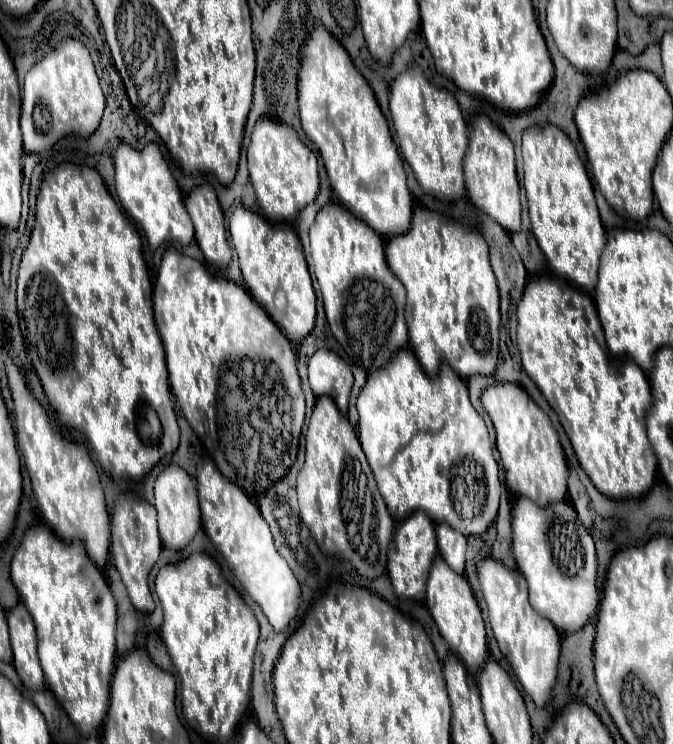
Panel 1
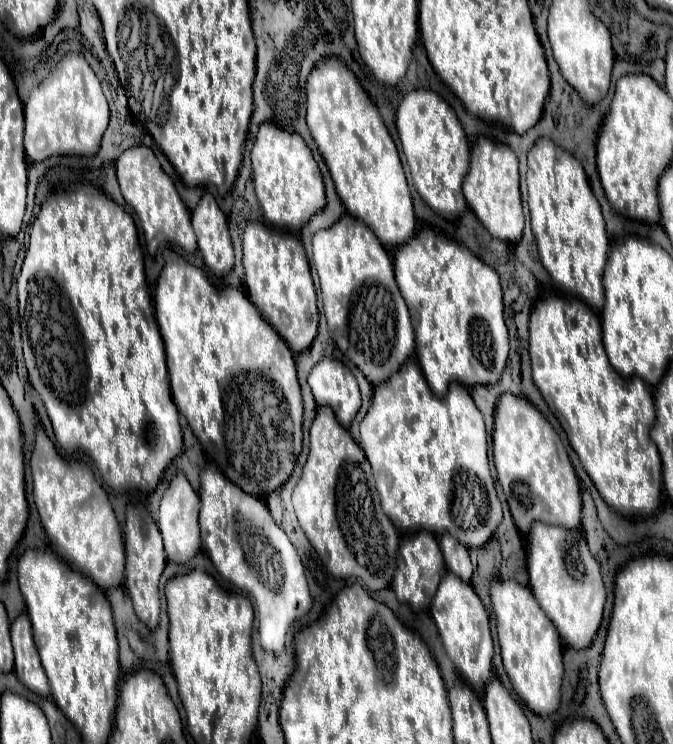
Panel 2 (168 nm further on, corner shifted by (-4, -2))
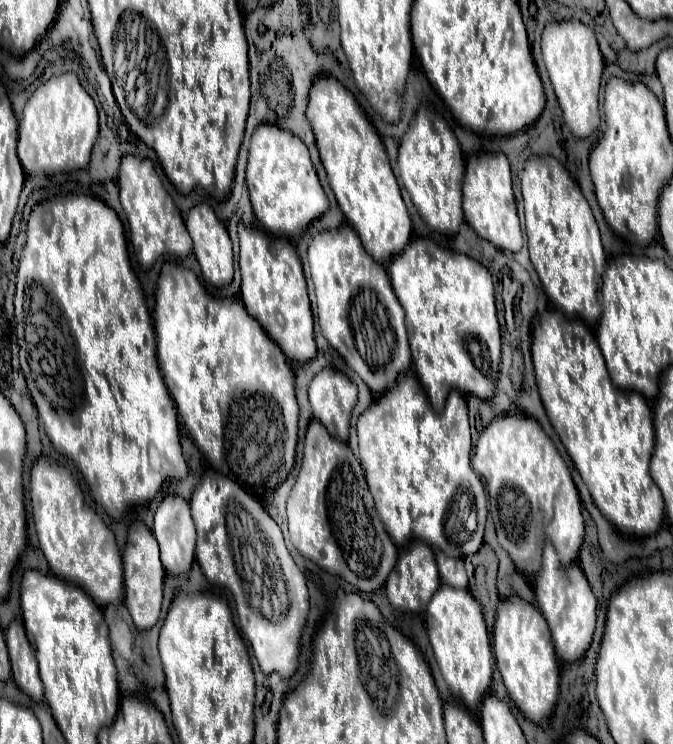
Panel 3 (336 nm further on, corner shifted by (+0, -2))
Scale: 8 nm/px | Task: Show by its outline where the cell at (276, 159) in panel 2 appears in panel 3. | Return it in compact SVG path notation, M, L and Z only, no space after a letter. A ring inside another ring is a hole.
M259 124L255 128L245 176L255 218L275 236L285 236L295 242L305 228L329 208L307 146L289 130L281 130L273 124Z

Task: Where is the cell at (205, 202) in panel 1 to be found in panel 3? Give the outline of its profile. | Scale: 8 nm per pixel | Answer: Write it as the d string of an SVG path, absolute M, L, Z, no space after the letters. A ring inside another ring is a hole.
M201 202L201 204L197 204L189 210L189 214L185 218L185 224L187 224L189 236L195 244L193 252L195 252L195 258L199 262L199 266L201 266L205 282L215 286L215 288L229 286L231 280L233 280L233 250L231 250L231 240L229 240L225 224L219 222L213 208L205 202Z

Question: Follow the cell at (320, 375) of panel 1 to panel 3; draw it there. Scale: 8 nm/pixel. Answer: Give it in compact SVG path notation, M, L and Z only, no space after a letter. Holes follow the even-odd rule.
M321 370L309 384L309 402L315 420L319 420L333 438L347 442L351 410L357 402L357 386L337 370Z

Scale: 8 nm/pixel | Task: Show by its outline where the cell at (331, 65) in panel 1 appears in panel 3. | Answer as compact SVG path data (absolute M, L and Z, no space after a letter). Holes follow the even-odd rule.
M317 78L309 92L307 118L313 126L321 162L335 192L339 210L359 234L363 248L377 264L387 264L411 238L411 218L391 170L385 146L355 102L353 94L335 78Z

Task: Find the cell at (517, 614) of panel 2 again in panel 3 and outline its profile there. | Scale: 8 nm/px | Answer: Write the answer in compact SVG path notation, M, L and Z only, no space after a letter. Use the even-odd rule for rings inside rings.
M515 596L503 600L497 608L493 650L507 694L521 710L521 714L535 724L547 720L555 708L559 694L559 664L551 644L551 632L547 628L547 622L543 620L543 614L529 602L515 600Z

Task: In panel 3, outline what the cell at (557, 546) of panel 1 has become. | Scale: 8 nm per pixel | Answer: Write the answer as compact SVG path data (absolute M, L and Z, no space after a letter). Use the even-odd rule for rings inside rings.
M549 540L545 542L545 548L543 548L543 568L535 582L535 596L537 596L537 606L549 624L557 656L565 664L579 662L585 656L585 652L591 644L591 638L593 638L595 618L597 618L595 616L597 600L593 596L589 582L587 582L585 574L581 572L581 568L573 566L573 564L571 566L561 564L561 560Z

